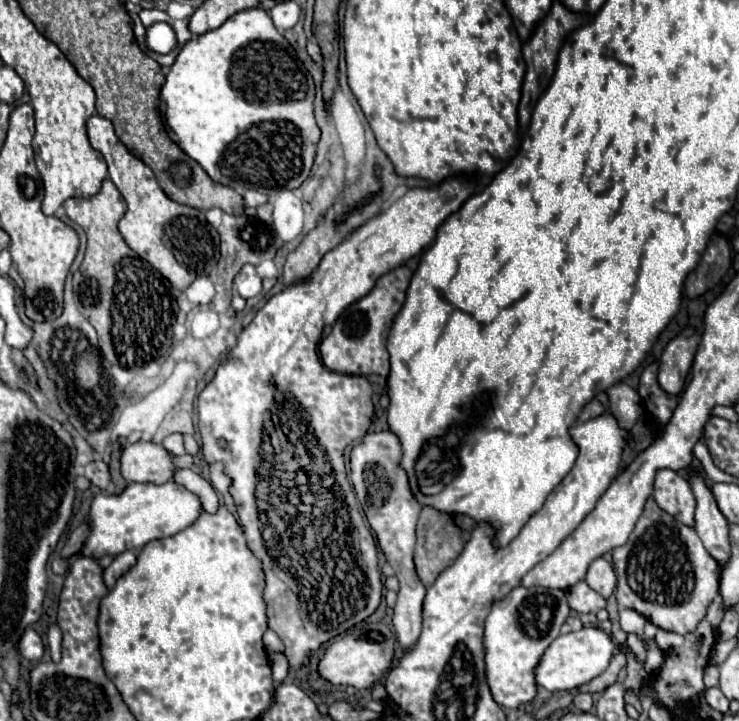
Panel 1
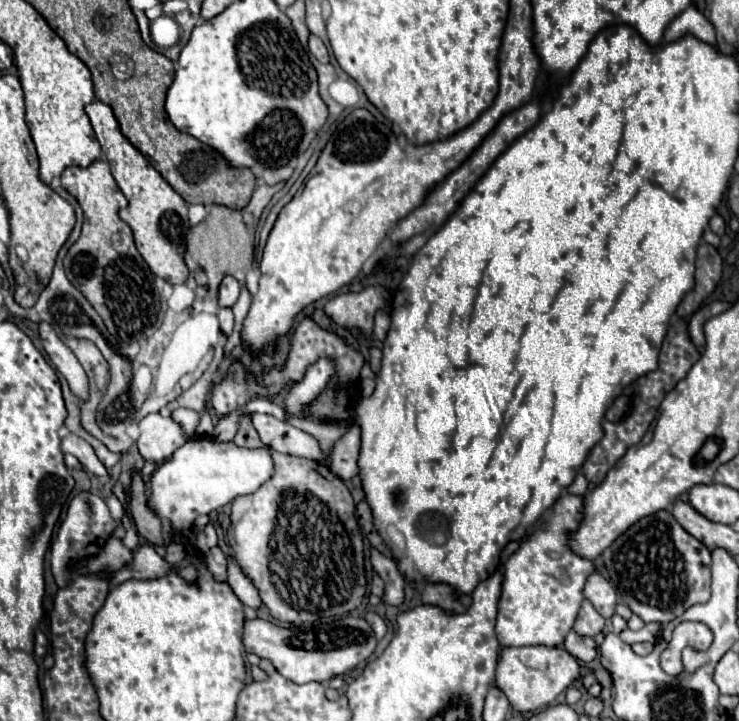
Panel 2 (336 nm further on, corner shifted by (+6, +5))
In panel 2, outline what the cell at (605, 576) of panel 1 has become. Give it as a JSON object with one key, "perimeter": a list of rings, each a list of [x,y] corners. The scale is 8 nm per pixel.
{"perimeter":[[[596,570],[588,576],[586,586],[584,586],[584,598],[588,598],[592,602],[592,606],[604,616],[610,618],[614,614],[614,606],[616,606],[616,592],[612,588],[612,584],[598,574]]]}

